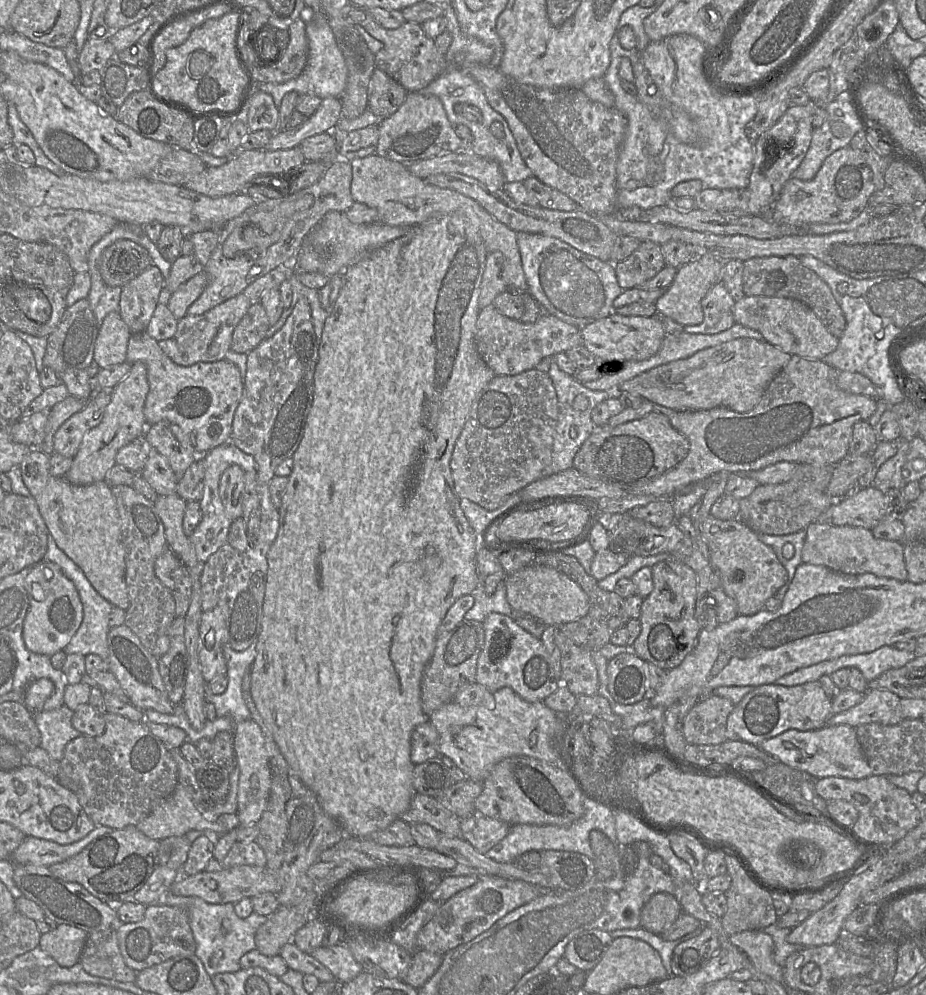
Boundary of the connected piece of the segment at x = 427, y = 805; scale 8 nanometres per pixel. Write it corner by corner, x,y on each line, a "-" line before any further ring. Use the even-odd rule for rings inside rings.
415,793
410,808
401,815
405,823
425,823
432,826
439,834
463,838
461,818
441,805
435,798

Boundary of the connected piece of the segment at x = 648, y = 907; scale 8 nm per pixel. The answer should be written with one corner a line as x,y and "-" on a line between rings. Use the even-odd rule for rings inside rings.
655,893
641,910
640,927
660,935
675,922
682,912
682,907
673,894

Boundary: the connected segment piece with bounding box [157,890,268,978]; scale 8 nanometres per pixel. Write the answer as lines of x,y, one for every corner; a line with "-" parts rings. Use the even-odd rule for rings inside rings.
169,890
163,893
157,902
187,910
190,927
196,942
194,954
201,960
211,978
216,974
231,973
241,969
241,957
256,948
255,933
268,918
253,911
248,917
242,919
236,915
233,903
211,904
199,897
176,896
-
216,950
222,950
223,957
216,966
212,966
210,964
210,957

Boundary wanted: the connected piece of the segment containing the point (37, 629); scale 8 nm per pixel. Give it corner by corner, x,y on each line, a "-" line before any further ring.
40,561
25,578
30,606
23,624
22,637
28,650
52,656
63,650
76,634
83,620
83,605
74,583
53,562

